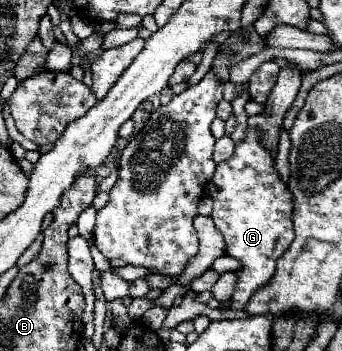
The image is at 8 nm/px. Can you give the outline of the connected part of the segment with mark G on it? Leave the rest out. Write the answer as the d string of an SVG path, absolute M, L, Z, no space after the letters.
M250 127L246 137L236 143L234 155L228 161L218 163L212 177L218 187L218 191L212 193L214 225L224 235L226 255L242 263L232 295L232 311L246 309L250 297L272 279L278 257L290 247L295 238L292 227L294 199L276 169L274 155L262 145L262 135L262 129Z

